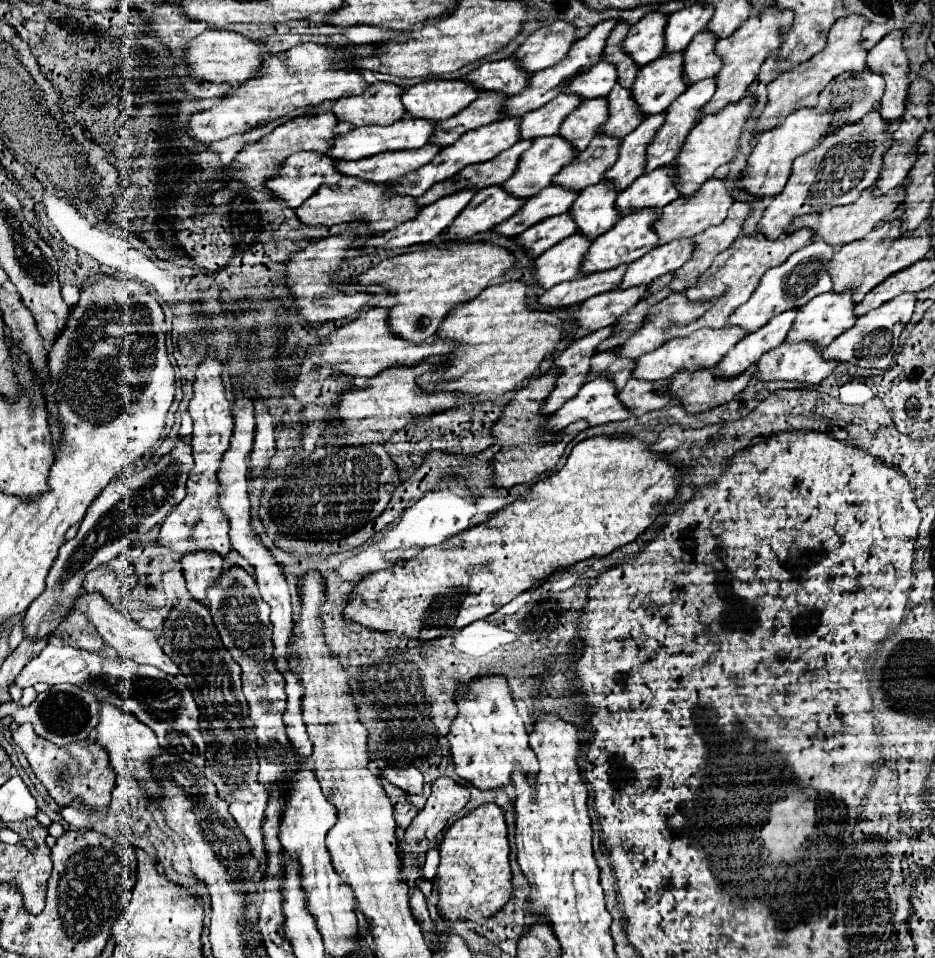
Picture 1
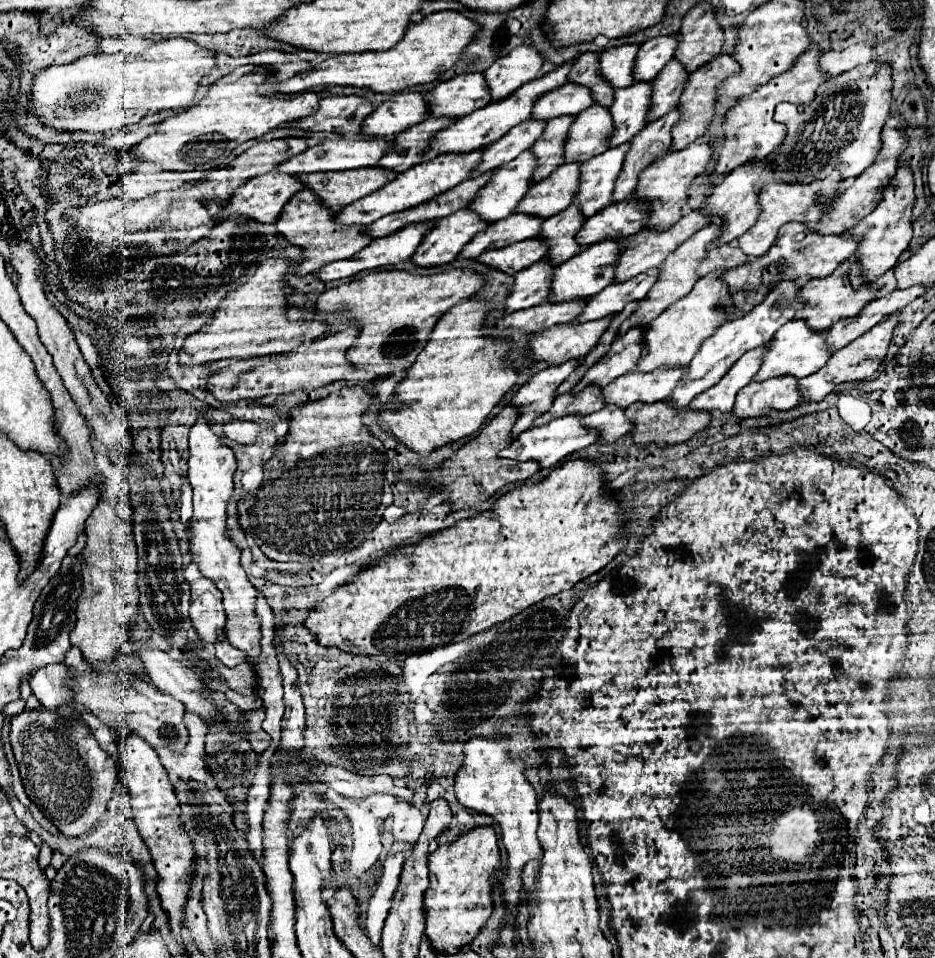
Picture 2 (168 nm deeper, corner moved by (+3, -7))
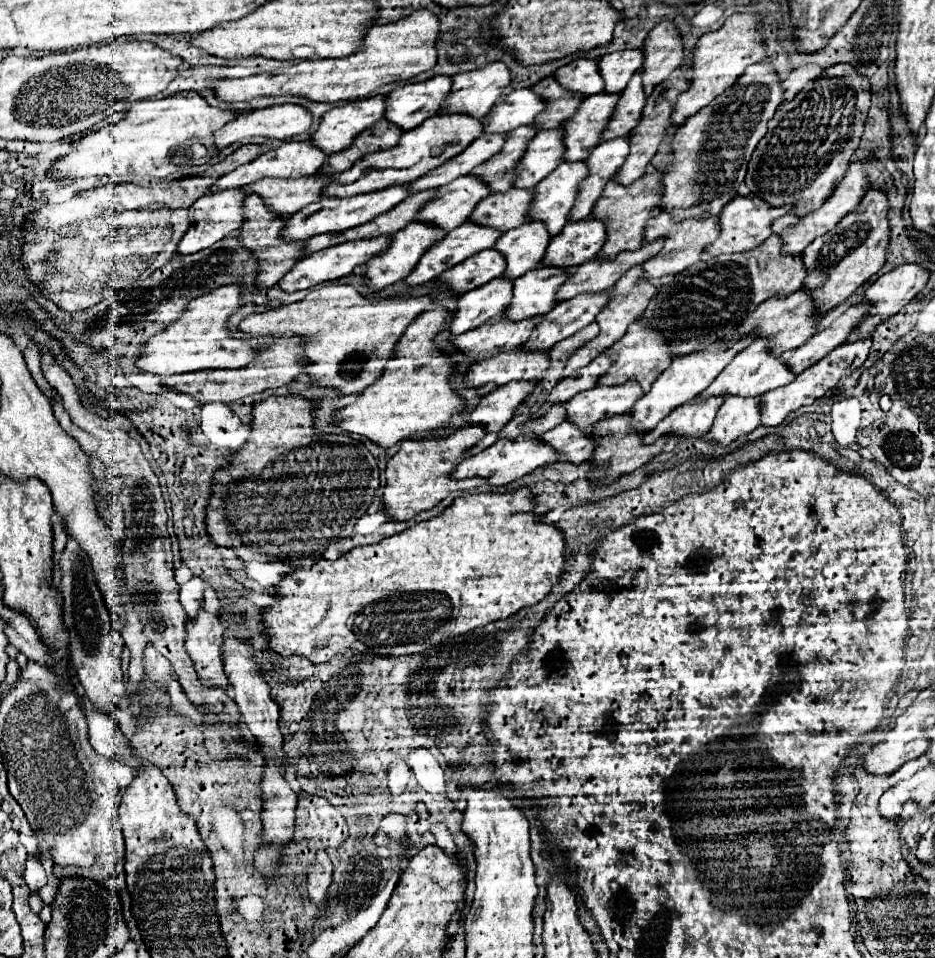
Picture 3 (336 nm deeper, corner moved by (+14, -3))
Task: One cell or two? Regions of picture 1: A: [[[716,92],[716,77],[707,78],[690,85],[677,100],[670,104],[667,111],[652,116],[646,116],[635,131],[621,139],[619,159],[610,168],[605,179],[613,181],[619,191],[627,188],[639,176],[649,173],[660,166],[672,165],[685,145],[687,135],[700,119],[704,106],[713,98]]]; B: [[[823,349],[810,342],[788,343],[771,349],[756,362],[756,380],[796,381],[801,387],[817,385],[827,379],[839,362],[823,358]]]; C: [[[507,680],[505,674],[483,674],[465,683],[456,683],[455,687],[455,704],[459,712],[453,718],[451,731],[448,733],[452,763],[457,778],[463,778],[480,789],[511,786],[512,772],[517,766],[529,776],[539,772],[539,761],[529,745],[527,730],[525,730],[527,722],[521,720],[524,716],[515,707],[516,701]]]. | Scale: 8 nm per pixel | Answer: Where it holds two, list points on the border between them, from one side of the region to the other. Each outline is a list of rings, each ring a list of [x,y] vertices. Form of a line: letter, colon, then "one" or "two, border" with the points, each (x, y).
A: two, border (666, 111), (662, 126), (655, 133), (654, 138), (646, 148), (646, 172)
B: one
C: one

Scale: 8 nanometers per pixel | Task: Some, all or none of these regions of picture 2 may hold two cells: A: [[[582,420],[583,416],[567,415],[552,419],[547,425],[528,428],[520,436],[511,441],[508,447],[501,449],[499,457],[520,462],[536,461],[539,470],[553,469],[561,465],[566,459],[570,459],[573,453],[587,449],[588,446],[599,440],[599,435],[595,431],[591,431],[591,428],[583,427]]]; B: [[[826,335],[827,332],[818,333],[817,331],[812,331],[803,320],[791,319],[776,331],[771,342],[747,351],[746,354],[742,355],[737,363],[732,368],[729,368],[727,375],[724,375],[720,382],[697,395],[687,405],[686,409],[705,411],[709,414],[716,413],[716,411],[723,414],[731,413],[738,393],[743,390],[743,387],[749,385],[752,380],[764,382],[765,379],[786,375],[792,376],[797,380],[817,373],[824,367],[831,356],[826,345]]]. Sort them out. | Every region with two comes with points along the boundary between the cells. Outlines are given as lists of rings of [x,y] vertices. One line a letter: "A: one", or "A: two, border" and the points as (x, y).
A: one
B: two, border (769, 343), (760, 357), (759, 367), (753, 375), (753, 379)

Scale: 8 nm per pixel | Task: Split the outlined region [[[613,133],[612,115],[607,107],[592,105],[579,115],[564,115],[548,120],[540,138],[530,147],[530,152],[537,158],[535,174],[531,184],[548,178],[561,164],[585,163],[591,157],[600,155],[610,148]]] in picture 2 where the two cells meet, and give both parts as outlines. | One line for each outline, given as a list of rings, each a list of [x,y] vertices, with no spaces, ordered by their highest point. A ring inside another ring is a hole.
[[[592,105],[575,115],[564,143],[563,164],[585,163],[610,148],[612,115],[607,107]]]
[[[572,115],[556,117],[546,122],[543,134],[529,150],[538,160],[531,184],[548,178],[548,175],[563,164],[564,143],[567,142],[568,131],[573,122],[575,116]]]

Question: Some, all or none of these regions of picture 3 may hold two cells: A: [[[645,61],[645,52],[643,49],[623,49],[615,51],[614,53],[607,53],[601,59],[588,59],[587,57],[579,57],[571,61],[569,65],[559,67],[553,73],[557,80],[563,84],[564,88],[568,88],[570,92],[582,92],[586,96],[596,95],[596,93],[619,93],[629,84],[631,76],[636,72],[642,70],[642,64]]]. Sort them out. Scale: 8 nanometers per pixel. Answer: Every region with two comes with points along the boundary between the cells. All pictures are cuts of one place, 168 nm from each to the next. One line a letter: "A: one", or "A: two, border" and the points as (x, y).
A: two, border (600, 59), (599, 71), (604, 83), (604, 91)

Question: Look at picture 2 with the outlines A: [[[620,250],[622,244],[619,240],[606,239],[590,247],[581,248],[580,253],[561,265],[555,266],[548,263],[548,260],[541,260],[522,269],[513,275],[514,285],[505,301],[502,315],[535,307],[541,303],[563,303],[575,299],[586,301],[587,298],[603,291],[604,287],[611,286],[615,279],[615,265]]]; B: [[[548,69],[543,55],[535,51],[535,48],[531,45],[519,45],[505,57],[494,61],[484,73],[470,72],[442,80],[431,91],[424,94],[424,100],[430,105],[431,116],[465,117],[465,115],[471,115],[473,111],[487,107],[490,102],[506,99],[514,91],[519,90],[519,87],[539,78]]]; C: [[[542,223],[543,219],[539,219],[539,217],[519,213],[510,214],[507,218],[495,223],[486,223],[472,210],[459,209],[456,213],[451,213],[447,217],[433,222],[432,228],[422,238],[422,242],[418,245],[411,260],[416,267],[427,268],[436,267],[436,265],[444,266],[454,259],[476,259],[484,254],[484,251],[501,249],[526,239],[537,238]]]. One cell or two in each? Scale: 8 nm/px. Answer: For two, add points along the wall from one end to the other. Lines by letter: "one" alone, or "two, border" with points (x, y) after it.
A: two, border (555, 266), (551, 275), (547, 301)
B: two, border (483, 73), (487, 87), (491, 101)
C: two, border (489, 223), (486, 228), (480, 230), (457, 253), (455, 258)

